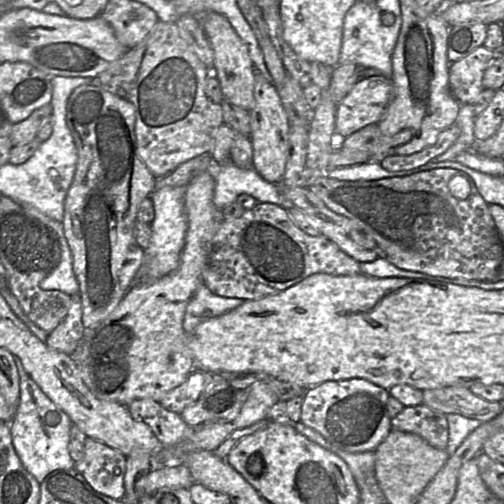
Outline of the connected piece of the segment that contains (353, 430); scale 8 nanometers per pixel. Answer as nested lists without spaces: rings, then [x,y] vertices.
[[[361,378],[325,381],[304,391],[300,421],[344,451],[353,453],[374,451],[392,429],[391,417],[386,408],[389,396],[387,389]]]

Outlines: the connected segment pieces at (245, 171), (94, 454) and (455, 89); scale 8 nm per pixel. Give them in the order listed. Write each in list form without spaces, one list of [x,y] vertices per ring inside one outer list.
[[[231,162],[222,165],[215,163],[212,171],[215,178],[213,203],[218,211],[236,203],[239,195],[247,194],[260,203],[272,203],[286,210],[294,206],[286,200],[279,185],[267,182],[253,168],[240,168]]]
[[[87,437],[83,458],[74,469],[96,492],[123,500],[126,462],[127,457],[118,450]]]
[[[480,46],[466,57],[450,63],[450,90],[460,104],[473,105],[478,99],[484,89],[484,72],[496,54],[496,52]]]

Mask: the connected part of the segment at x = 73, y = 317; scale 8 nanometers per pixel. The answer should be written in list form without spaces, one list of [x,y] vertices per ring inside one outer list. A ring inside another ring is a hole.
[[[71,296],[72,304],[58,327],[48,334],[46,344],[72,356],[78,349],[86,328],[82,322],[82,303],[79,296]]]

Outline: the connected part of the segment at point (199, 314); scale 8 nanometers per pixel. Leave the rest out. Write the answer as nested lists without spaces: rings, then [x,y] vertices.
[[[202,283],[186,308],[183,322],[185,333],[189,334],[200,323],[210,318],[221,316],[244,302],[245,300],[240,298],[216,295]]]

